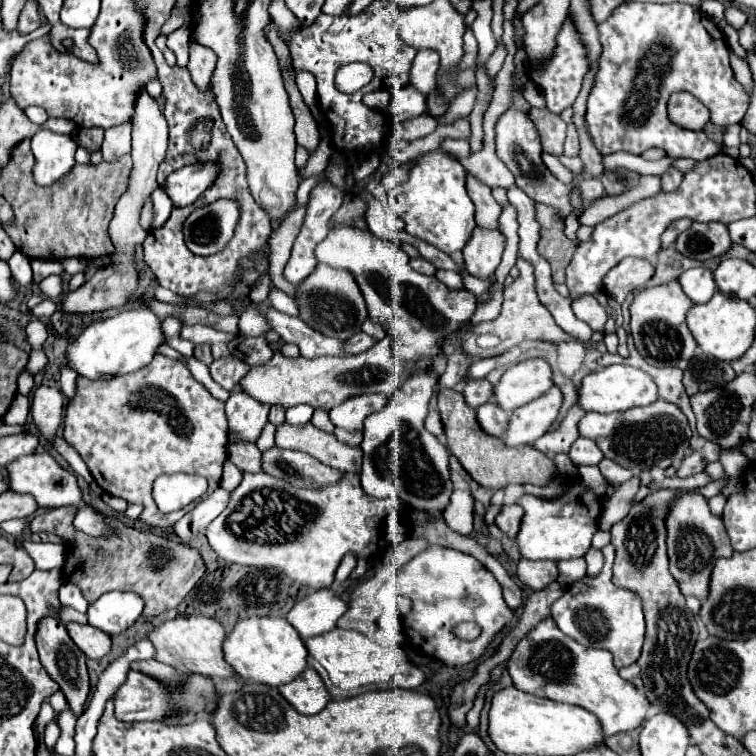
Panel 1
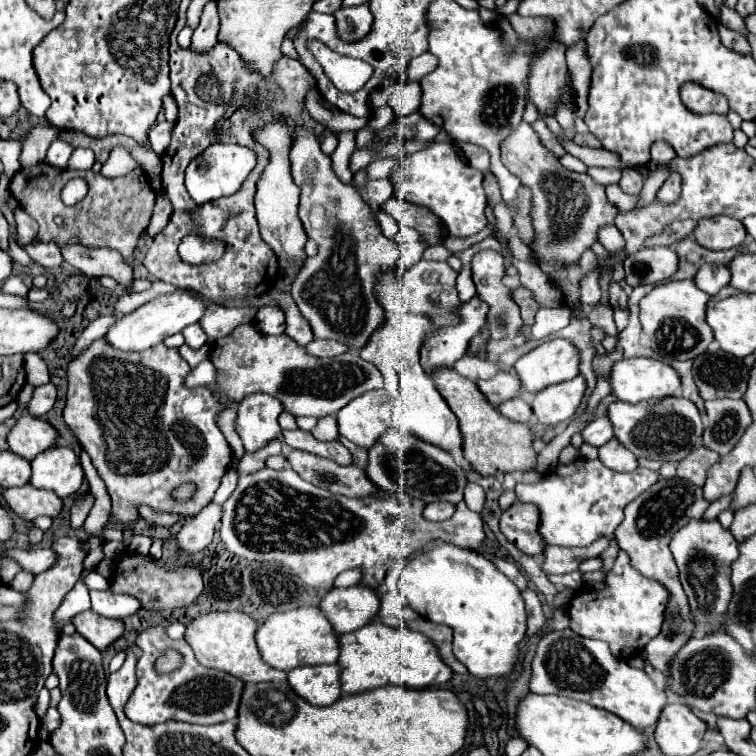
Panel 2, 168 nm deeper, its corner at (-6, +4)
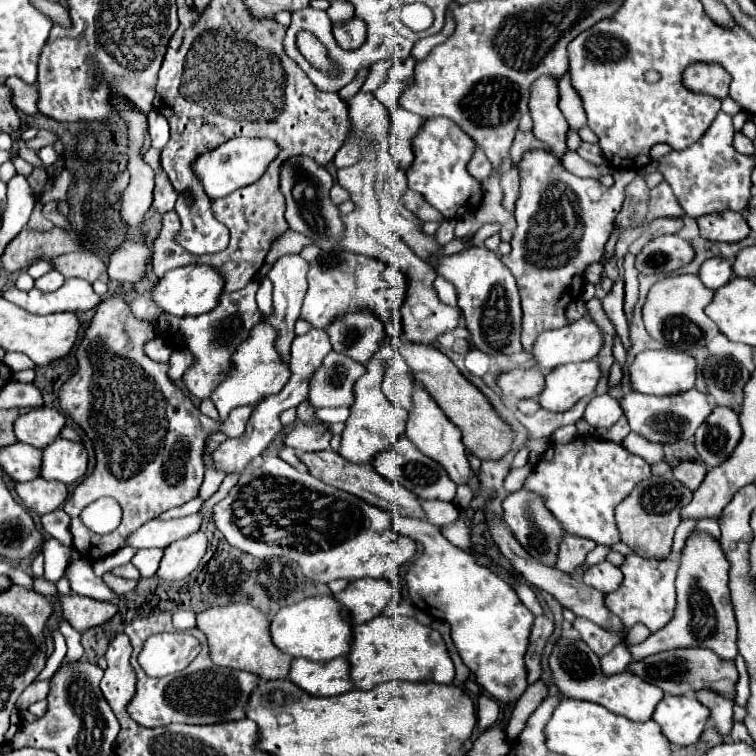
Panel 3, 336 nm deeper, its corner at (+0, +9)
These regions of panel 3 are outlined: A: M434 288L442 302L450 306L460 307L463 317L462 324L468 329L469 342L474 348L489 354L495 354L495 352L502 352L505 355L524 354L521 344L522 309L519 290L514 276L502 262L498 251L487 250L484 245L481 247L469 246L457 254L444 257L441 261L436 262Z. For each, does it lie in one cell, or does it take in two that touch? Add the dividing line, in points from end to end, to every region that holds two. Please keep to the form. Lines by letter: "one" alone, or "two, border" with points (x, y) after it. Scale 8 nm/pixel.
A: two, border (436, 276), (445, 277), (455, 287), (457, 305)

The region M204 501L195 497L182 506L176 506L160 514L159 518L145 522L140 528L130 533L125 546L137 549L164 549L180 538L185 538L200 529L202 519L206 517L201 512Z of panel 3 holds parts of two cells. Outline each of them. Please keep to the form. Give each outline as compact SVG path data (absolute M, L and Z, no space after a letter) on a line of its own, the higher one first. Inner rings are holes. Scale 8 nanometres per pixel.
M197 496L182 506L176 506L175 508L171 508L170 510L160 514L159 518L164 520L171 520L180 517L184 518L186 516L190 516L191 514L197 514L201 512L202 504L204 504L203 502L204 501Z
M199 512L184 518L180 517L171 520L155 518L149 520L149 522L145 522L140 528L130 533L126 538L125 546L137 549L164 549L171 542L198 531L204 517L206 515Z

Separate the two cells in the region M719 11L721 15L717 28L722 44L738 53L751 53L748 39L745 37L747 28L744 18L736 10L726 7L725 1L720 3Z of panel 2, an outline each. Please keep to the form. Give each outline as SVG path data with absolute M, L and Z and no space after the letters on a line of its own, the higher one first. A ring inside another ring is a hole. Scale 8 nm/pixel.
M725 1L720 3L719 11L721 11L721 15L718 22L721 22L729 27L729 29L734 31L739 31L742 34L747 33L746 24L744 24L744 18L741 17L736 10L726 7Z
M718 22L717 28L722 44L725 45L725 47L737 51L738 53L751 53L751 48L749 47L749 42L745 34L729 29L729 27L721 22Z

